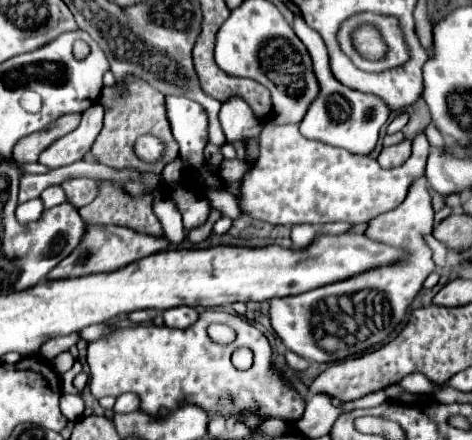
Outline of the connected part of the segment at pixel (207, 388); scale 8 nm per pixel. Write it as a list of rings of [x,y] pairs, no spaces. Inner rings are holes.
[[[206,309],[188,329],[170,329],[166,325],[110,325],[110,331],[112,333],[106,337],[88,343],[90,391],[96,399],[100,395],[122,395],[132,391],[140,395],[140,409],[152,417],[158,417],[160,409],[174,411],[184,403],[196,403],[210,415],[224,413],[232,417],[238,413],[244,415],[248,411],[258,411],[260,415],[280,417],[288,423],[296,423],[304,413],[306,401],[274,371],[268,339],[238,315]],[[212,323],[236,327],[236,341],[230,345],[216,345],[206,333],[208,325]],[[238,347],[248,347],[254,353],[254,363],[246,371],[240,371],[230,363],[230,355]],[[224,357],[228,357],[228,363],[224,363]]]

